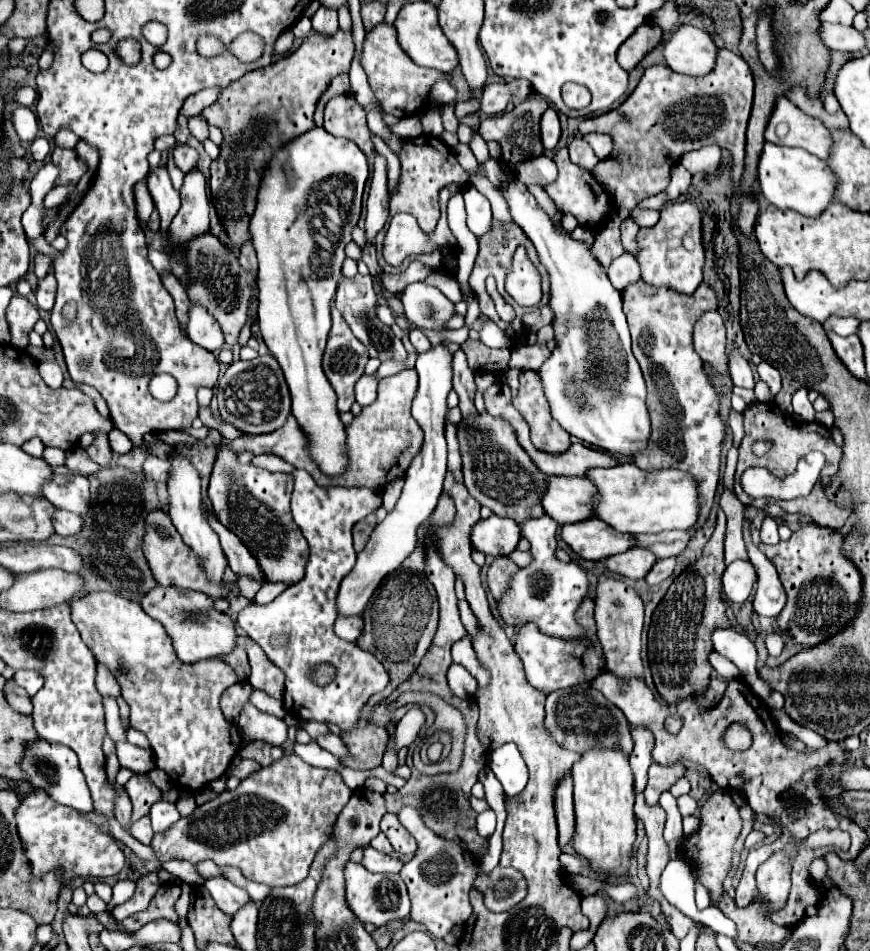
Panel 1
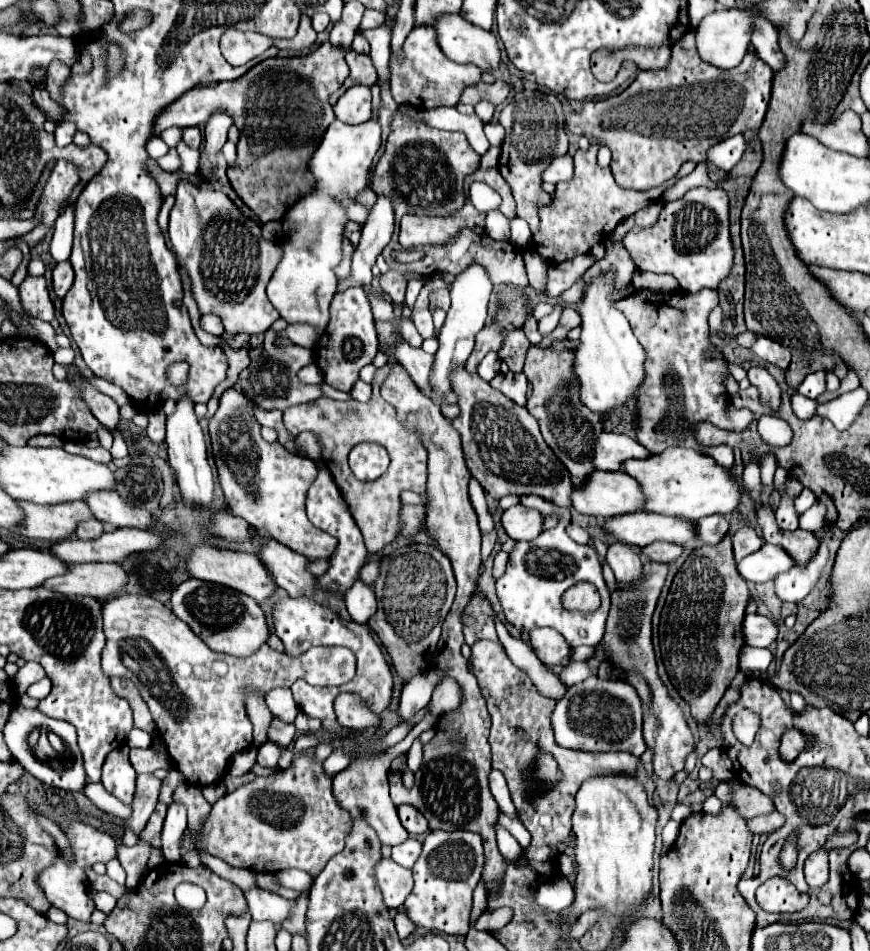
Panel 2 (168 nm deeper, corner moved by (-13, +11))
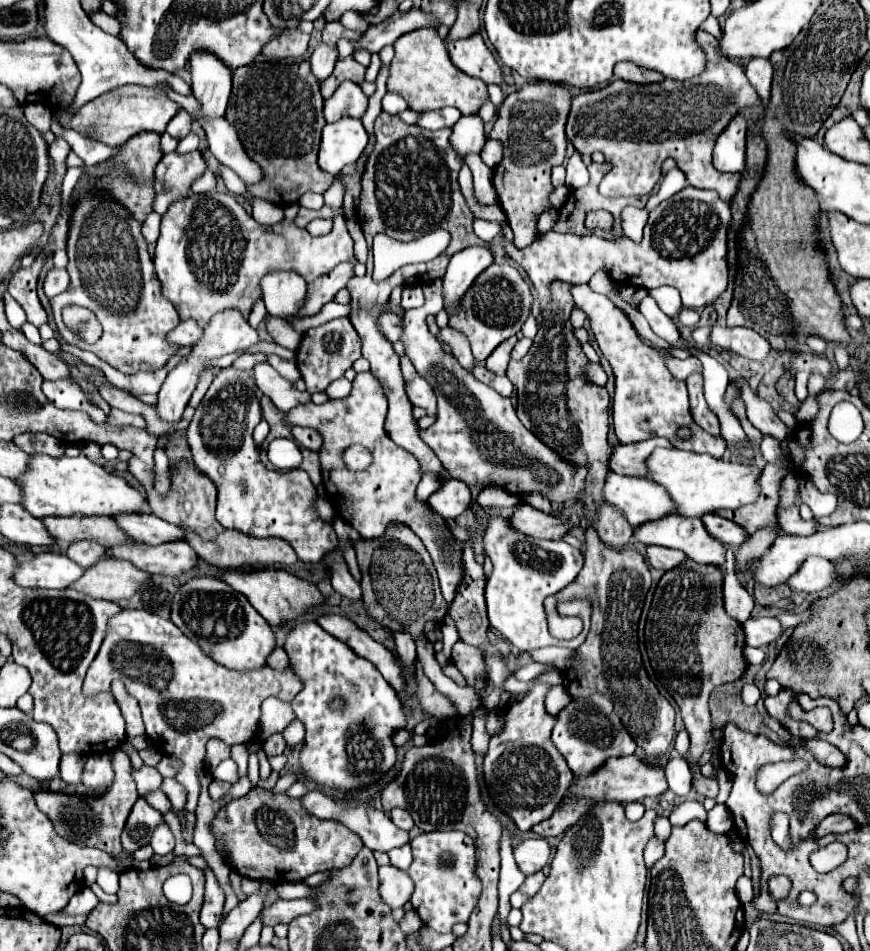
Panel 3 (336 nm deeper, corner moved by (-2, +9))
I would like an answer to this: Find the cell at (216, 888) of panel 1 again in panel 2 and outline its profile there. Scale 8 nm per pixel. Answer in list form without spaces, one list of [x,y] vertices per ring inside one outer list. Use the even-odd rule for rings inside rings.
[[[251,887],[243,891],[245,901],[249,905],[251,917],[255,921],[273,921],[275,925],[279,925],[287,915],[289,915],[289,899],[283,899],[277,893],[259,889],[259,887]]]

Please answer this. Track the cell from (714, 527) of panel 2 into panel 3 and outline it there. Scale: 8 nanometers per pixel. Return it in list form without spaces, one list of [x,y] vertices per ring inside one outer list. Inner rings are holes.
[[[708,513],[702,517],[702,521],[706,523],[706,529],[710,529],[712,537],[718,537],[718,541],[728,543],[732,547],[740,547],[744,543],[744,539],[748,537],[746,529],[742,529],[738,523],[730,521],[730,519],[722,519],[716,513]]]

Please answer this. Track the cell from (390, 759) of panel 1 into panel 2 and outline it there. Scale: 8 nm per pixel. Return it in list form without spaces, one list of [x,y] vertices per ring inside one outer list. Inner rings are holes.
[[[429,669],[423,673],[417,673],[401,691],[401,699],[399,699],[399,707],[397,707],[397,715],[401,719],[401,723],[409,723],[417,711],[421,711],[423,707],[427,707],[431,693],[435,689],[435,685],[441,681],[441,675],[437,675],[437,671]]]

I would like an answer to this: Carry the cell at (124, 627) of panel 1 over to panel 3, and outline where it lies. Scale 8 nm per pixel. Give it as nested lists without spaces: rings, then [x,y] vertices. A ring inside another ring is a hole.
[[[122,609],[110,619],[108,635],[86,673],[84,693],[96,695],[110,691],[114,679],[120,679],[126,691],[138,699],[150,745],[156,751],[182,761],[176,781],[186,789],[186,811],[196,809],[200,793],[198,769],[204,767],[208,739],[218,737],[226,745],[252,741],[258,731],[262,701],[266,697],[278,697],[280,701],[290,703],[302,689],[302,681],[294,677],[290,667],[284,671],[264,667],[250,673],[238,673],[218,665],[194,641],[184,637],[172,621],[144,609]],[[164,655],[172,665],[172,677],[166,683],[166,689]]]

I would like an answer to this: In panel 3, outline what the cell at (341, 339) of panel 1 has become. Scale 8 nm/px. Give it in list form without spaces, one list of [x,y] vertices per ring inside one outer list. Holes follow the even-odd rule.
[[[340,317],[340,319],[332,319],[320,327],[312,327],[304,333],[302,343],[296,351],[296,363],[298,369],[302,373],[302,379],[306,383],[306,391],[308,393],[318,393],[318,391],[326,391],[326,387],[344,375],[346,369],[352,367],[352,363],[356,359],[360,359],[360,337],[358,333],[352,329],[352,323],[348,317]]]

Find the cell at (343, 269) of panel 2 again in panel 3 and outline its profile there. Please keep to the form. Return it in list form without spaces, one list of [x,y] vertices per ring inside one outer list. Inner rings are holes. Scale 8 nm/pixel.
[[[202,193],[202,195],[188,195],[186,199],[170,205],[168,213],[162,217],[160,237],[154,251],[154,267],[158,281],[162,285],[162,295],[174,303],[180,321],[194,319],[200,327],[210,321],[210,317],[222,309],[238,307],[244,317],[248,317],[252,303],[262,297],[260,279],[268,271],[296,271],[306,279],[306,283],[314,281],[316,277],[334,269],[334,265],[352,259],[352,237],[346,229],[334,227],[328,235],[311,236],[306,229],[294,225],[294,211],[292,205],[286,207],[284,219],[273,226],[258,225],[252,215],[232,197],[224,193]]]

